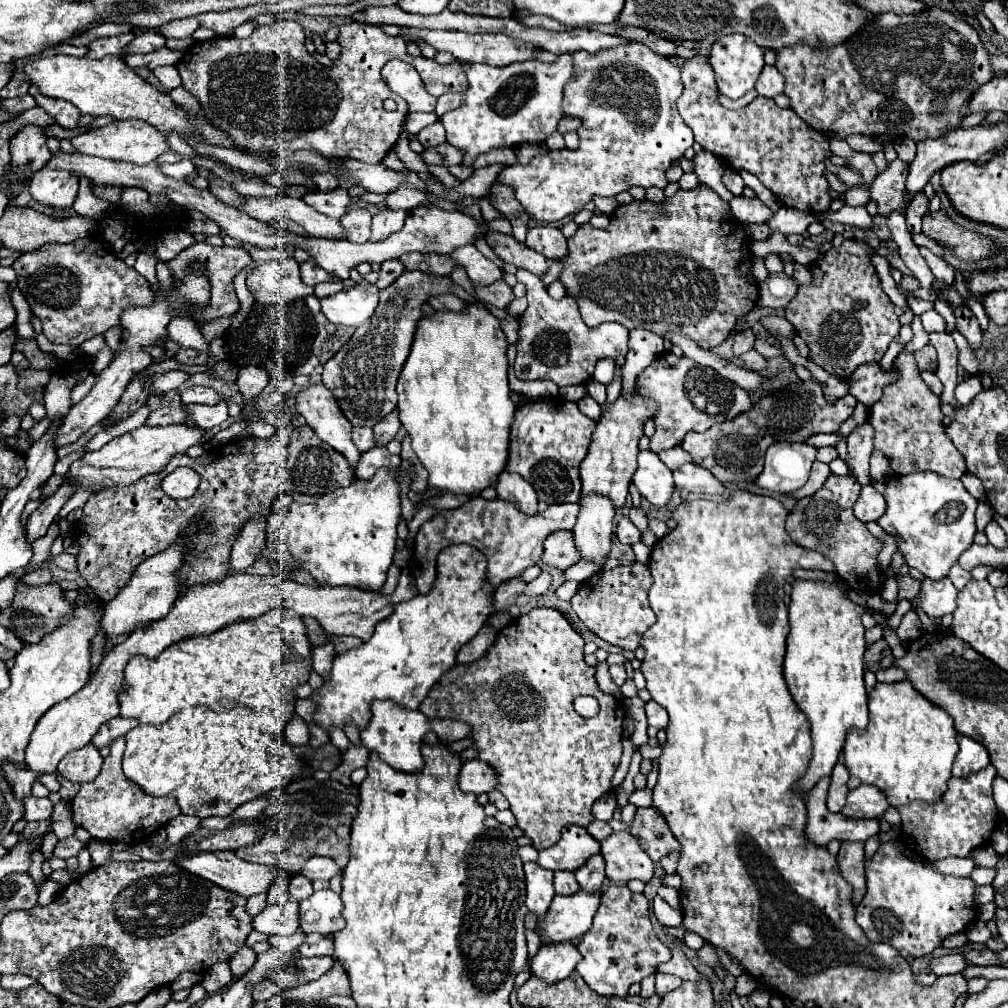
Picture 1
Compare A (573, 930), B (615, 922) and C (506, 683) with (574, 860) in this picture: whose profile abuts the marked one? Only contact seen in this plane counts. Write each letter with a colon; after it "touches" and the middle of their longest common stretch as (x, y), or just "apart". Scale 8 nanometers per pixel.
A: apart
B: apart
C: touches (561, 835)

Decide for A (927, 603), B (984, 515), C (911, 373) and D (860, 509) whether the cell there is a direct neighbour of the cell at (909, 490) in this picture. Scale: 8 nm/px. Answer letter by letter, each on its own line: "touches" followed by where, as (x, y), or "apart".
A: touches (936, 579)
B: touches (974, 516)
C: touches (929, 471)
D: touches (885, 508)

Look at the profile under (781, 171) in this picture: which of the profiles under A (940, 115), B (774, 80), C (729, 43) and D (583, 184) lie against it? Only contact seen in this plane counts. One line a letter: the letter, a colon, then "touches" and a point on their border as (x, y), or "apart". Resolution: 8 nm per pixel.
A: touches (809, 124)
B: touches (766, 97)
C: touches (713, 72)
D: touches (677, 107)

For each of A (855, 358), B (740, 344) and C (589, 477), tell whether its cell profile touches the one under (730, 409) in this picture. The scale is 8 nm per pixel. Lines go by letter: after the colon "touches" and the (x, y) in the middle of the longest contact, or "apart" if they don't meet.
A: apart
B: apart
C: touches (651, 399)

